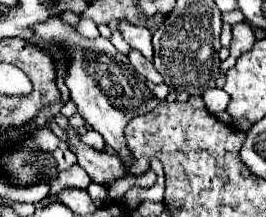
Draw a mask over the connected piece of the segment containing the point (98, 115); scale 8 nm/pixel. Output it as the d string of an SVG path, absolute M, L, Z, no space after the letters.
M60 16L50 18L38 26L34 26L34 32L44 38L44 40L56 40L60 44L64 44L68 48L70 54L70 66L68 66L68 76L66 76L66 86L70 90L70 98L76 104L78 112L82 114L82 118L86 120L86 124L90 124L92 130L100 132L106 146L110 146L112 150L116 150L124 170L128 176L130 174L130 166L132 166L132 154L126 146L126 138L124 138L124 126L140 116L150 112L150 108L156 108L158 102L162 102L168 94L168 86L156 86L152 82L148 82L146 78L142 78L128 62L128 56L114 52L114 46L110 40L106 38L98 38L98 40L86 40L82 36L78 36L74 32L72 26L64 24L60 20Z

